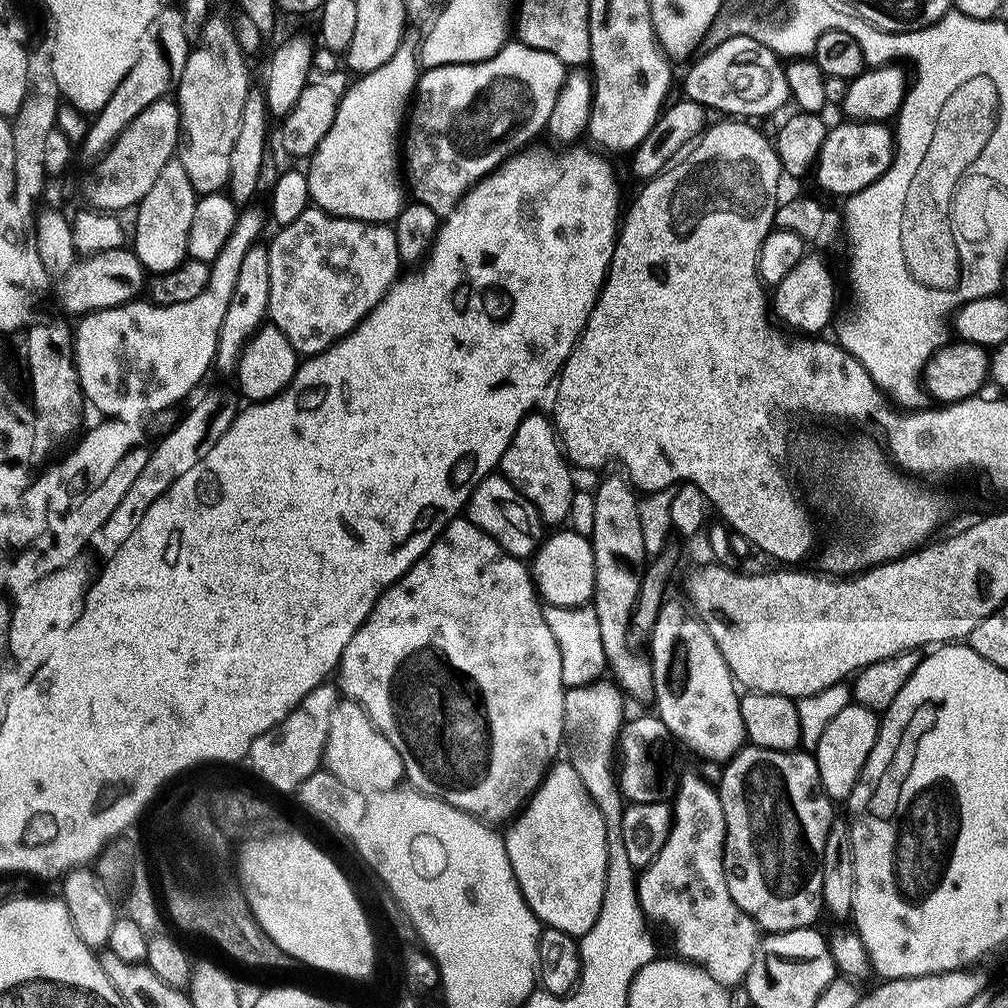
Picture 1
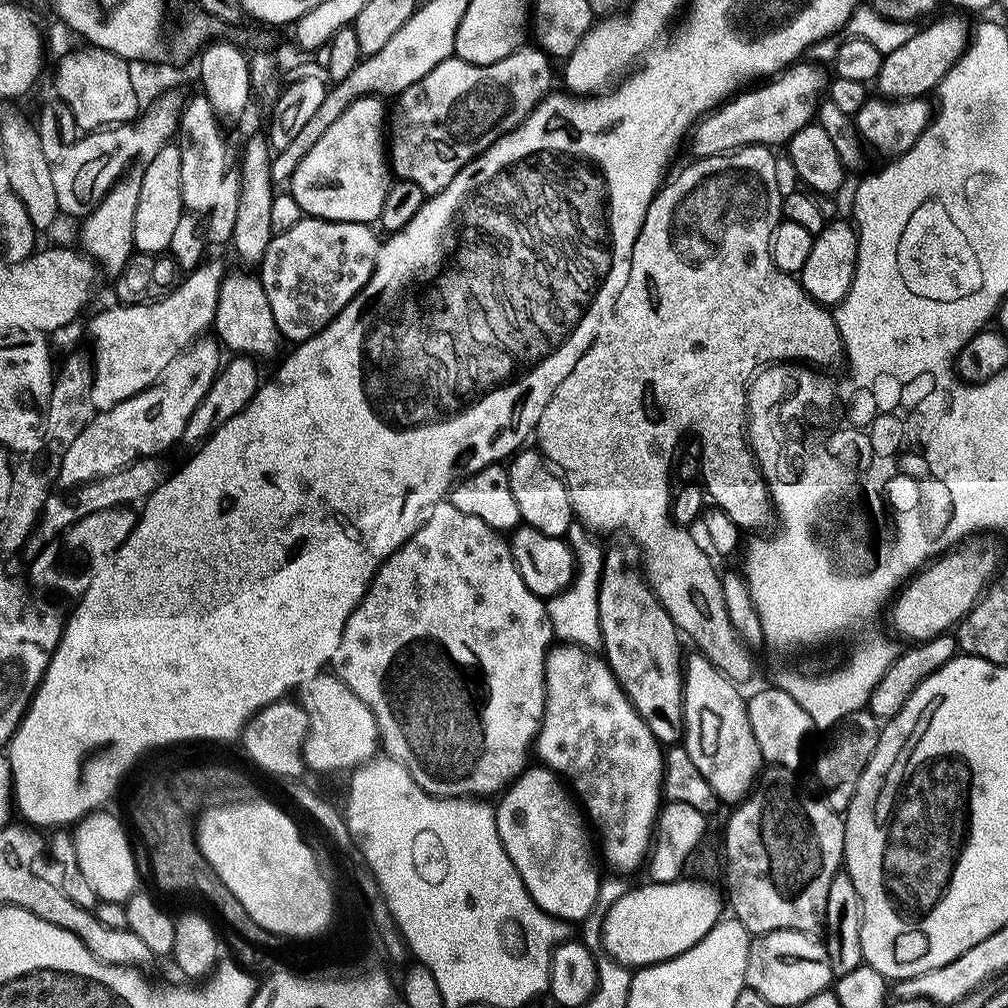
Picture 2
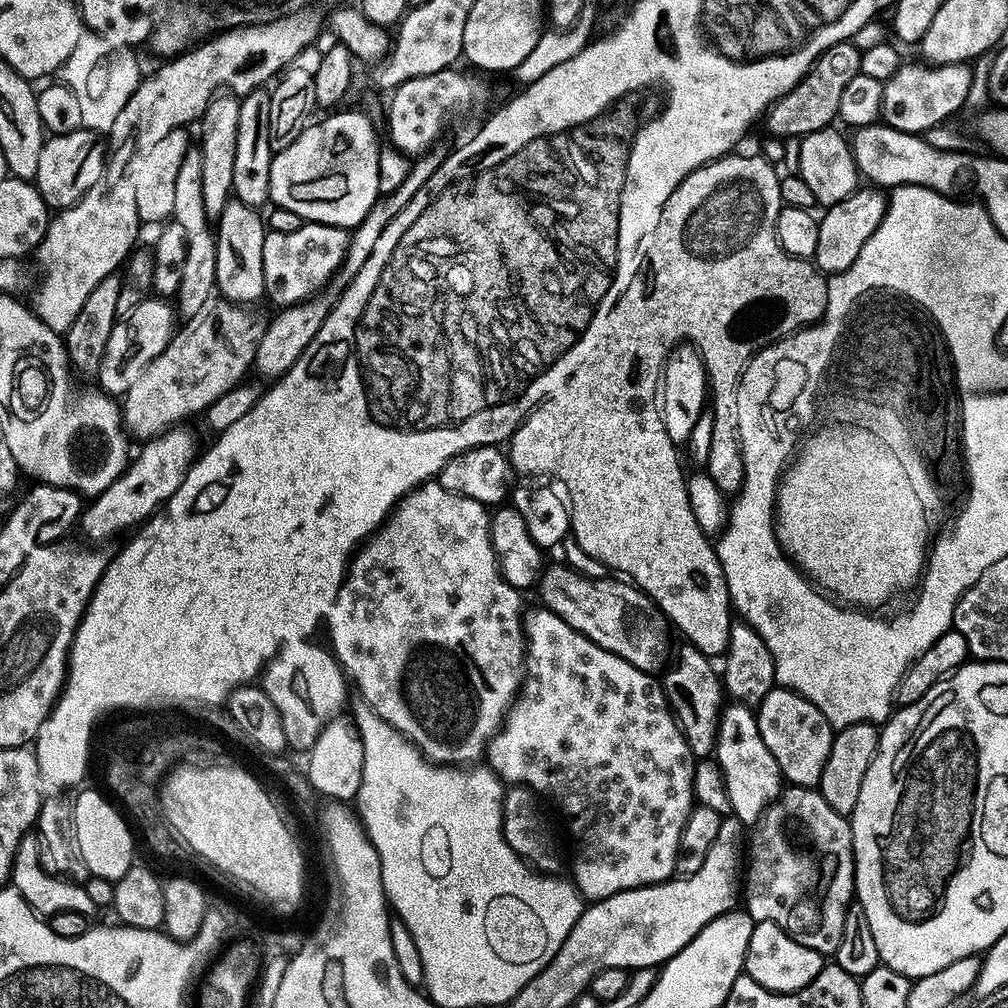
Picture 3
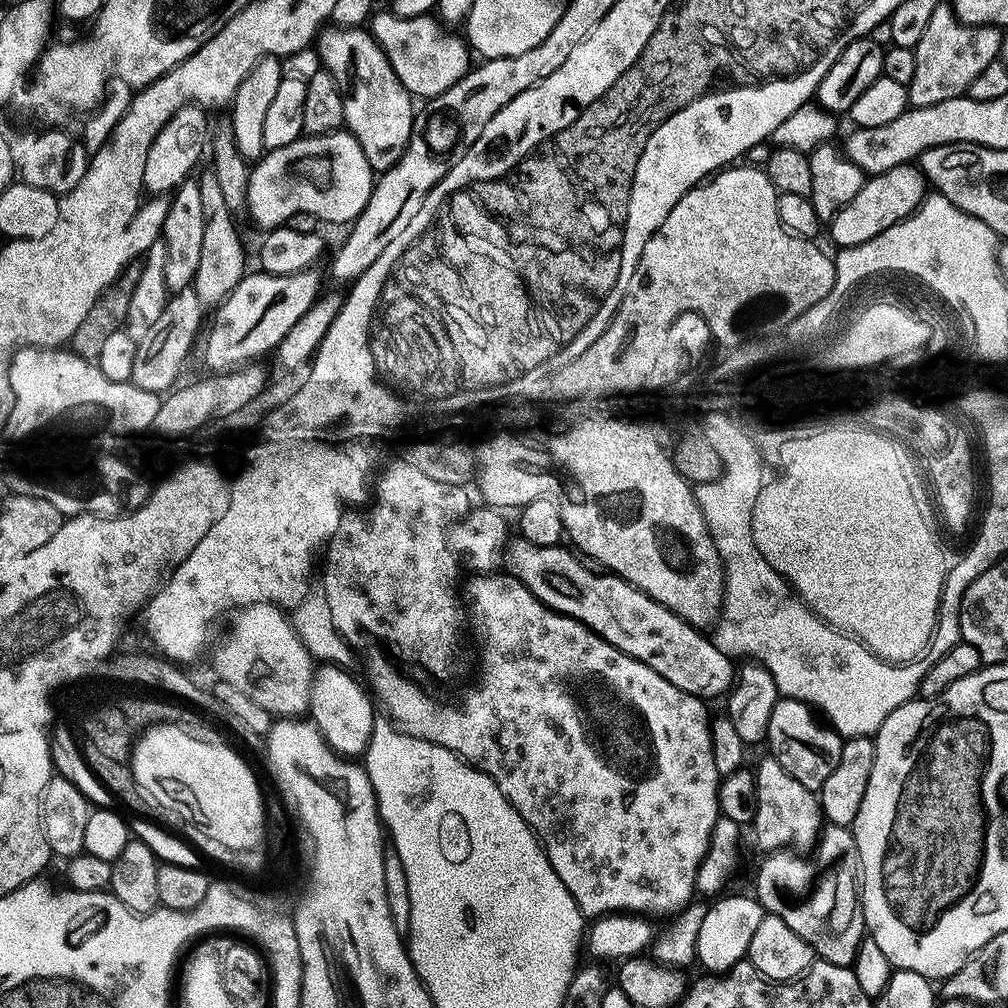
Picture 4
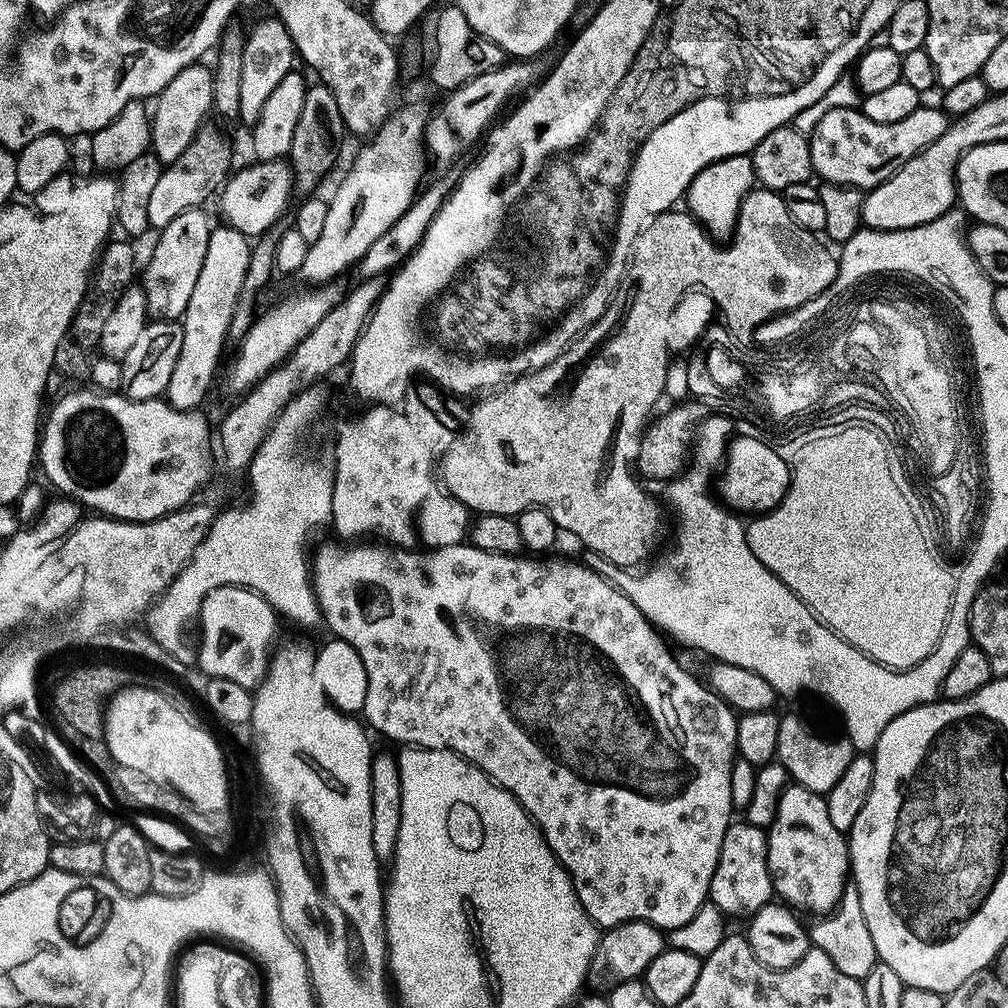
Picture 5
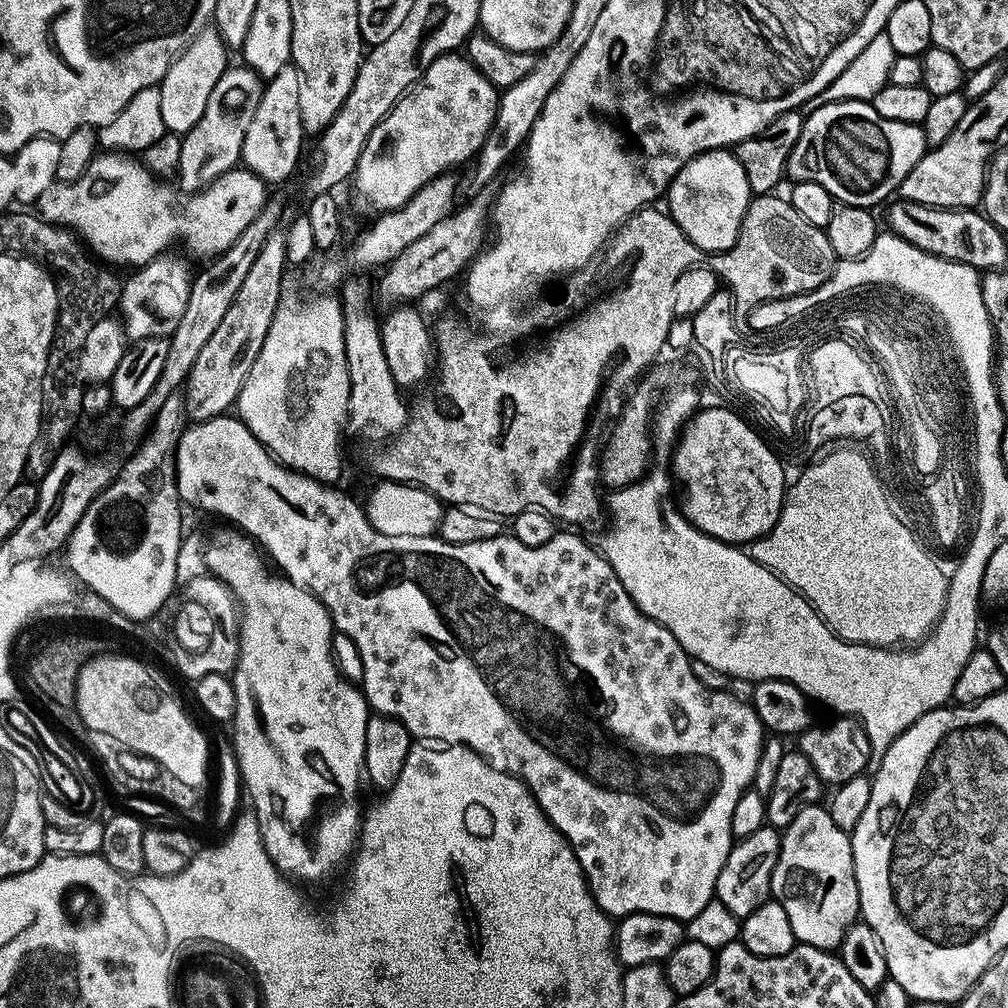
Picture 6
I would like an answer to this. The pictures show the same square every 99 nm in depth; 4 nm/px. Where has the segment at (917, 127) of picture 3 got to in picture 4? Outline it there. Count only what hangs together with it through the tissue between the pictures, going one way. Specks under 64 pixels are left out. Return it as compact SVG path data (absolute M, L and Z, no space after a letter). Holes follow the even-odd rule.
M942 2L934 11L930 24L926 26L916 53L914 80L907 85L908 102L912 108L929 108L942 102L961 99L974 82L990 66L1001 59L1005 33L991 26L969 26L956 17L956 10L951 3ZM984 62L984 64L966 64Z

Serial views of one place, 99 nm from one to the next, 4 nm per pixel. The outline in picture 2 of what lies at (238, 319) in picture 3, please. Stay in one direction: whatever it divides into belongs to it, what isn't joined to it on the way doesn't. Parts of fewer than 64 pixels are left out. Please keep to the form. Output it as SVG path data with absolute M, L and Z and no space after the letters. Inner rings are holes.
M201 338L166 366L157 382L140 395L120 403L114 410L97 413L63 458L58 489L78 490L103 477L109 477L139 460L159 457L183 439L189 422L212 389L223 364L223 347L217 339Z

